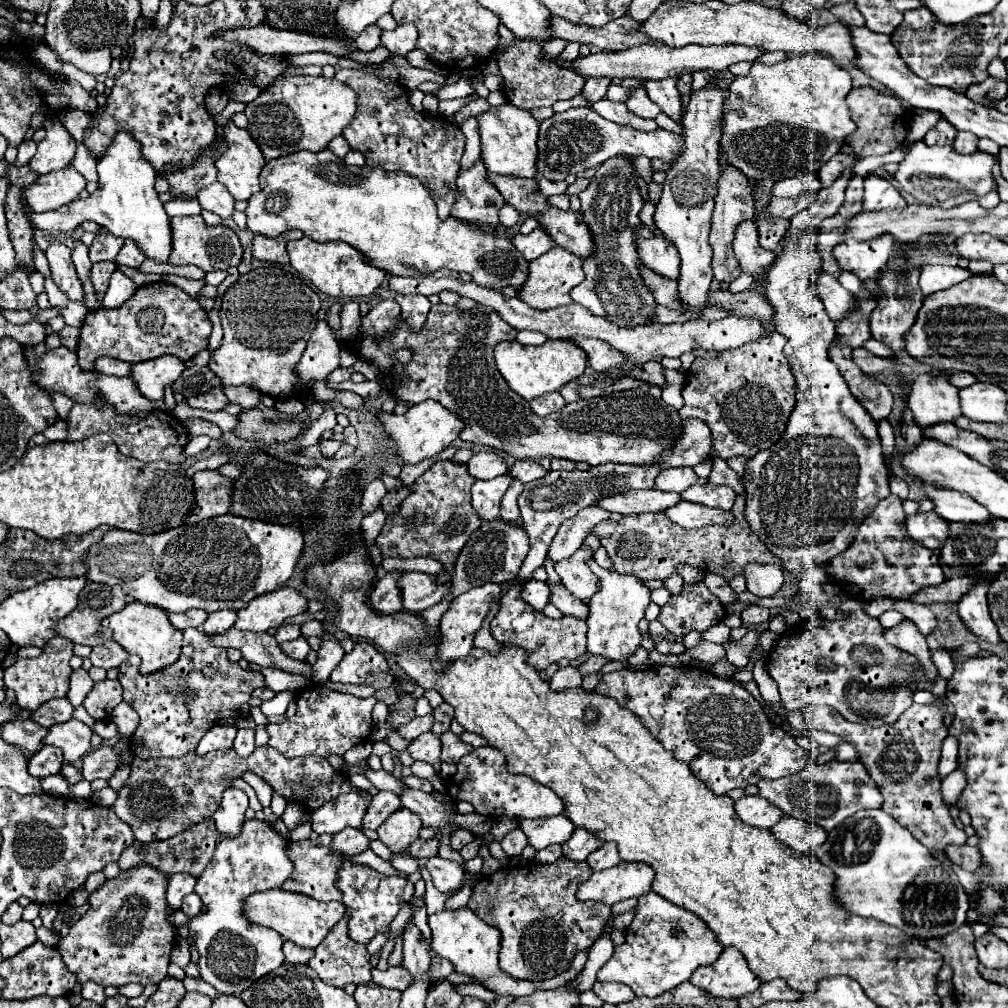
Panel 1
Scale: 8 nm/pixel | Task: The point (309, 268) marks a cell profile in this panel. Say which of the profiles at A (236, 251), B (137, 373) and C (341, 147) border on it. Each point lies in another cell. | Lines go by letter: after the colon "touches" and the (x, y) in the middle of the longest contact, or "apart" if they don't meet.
A: apart
B: apart
C: apart

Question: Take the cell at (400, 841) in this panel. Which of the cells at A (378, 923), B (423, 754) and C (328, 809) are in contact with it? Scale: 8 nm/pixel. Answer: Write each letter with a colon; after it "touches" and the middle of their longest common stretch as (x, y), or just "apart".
A: apart
B: apart
C: apart

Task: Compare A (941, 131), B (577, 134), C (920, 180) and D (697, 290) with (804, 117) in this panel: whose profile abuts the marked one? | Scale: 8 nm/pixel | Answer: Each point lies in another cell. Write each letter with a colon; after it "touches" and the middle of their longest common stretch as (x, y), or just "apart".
A: apart
B: apart
C: apart
D: touches (722, 118)

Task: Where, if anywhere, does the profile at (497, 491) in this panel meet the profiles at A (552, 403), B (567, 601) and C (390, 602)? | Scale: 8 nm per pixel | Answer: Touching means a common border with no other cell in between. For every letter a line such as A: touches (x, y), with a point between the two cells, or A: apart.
A: apart
B: apart
C: apart

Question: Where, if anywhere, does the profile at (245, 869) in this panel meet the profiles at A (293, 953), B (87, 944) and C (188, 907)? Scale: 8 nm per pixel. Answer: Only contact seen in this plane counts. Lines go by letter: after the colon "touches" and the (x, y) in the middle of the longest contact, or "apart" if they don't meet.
A: touches (282, 951)
B: touches (170, 921)
C: touches (186, 915)

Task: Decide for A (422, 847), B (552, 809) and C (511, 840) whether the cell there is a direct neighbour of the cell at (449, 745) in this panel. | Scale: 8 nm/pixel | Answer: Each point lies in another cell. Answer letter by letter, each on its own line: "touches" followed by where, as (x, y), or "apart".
A: apart
B: touches (464, 755)
C: apart

